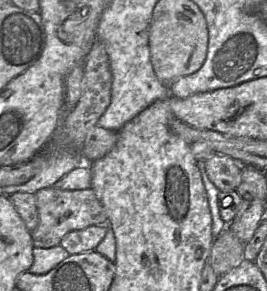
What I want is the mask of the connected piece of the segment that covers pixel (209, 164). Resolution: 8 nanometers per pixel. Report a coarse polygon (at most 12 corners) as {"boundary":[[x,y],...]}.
{"boundary":[[215,153],[204,165],[219,191],[236,190],[242,165]]}

